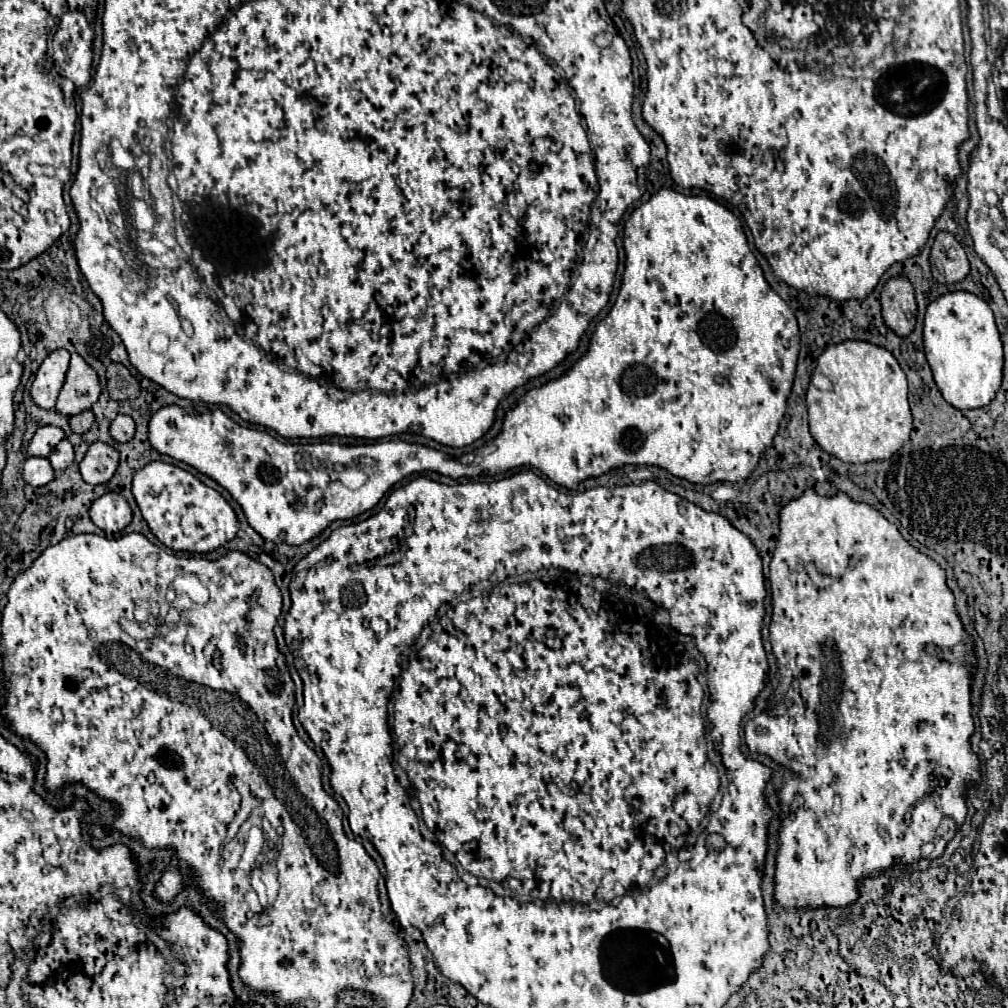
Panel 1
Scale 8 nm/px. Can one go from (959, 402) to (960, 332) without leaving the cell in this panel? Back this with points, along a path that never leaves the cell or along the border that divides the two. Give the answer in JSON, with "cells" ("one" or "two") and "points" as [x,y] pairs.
{"cells":"one","points":[[951,344]]}

